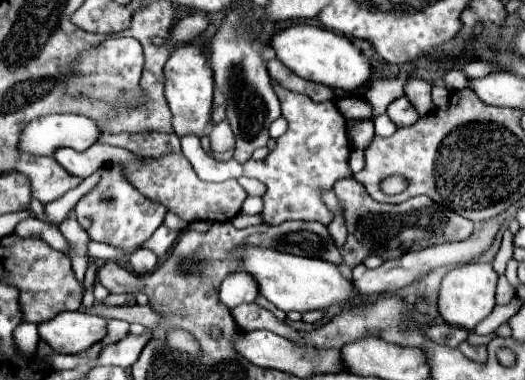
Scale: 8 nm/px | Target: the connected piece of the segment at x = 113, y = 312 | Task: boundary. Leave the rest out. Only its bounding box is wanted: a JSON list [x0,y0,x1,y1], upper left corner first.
[89,303,161,327]

